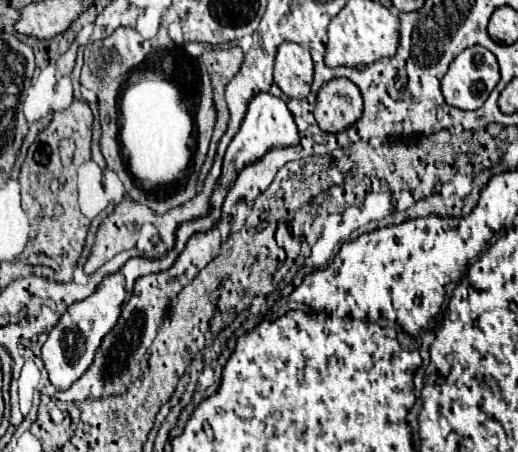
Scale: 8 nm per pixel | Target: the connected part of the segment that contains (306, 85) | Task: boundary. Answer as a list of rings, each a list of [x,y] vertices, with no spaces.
[[[282,43],[278,47],[274,81],[290,99],[306,99],[310,95],[314,63],[310,51],[298,43]]]

